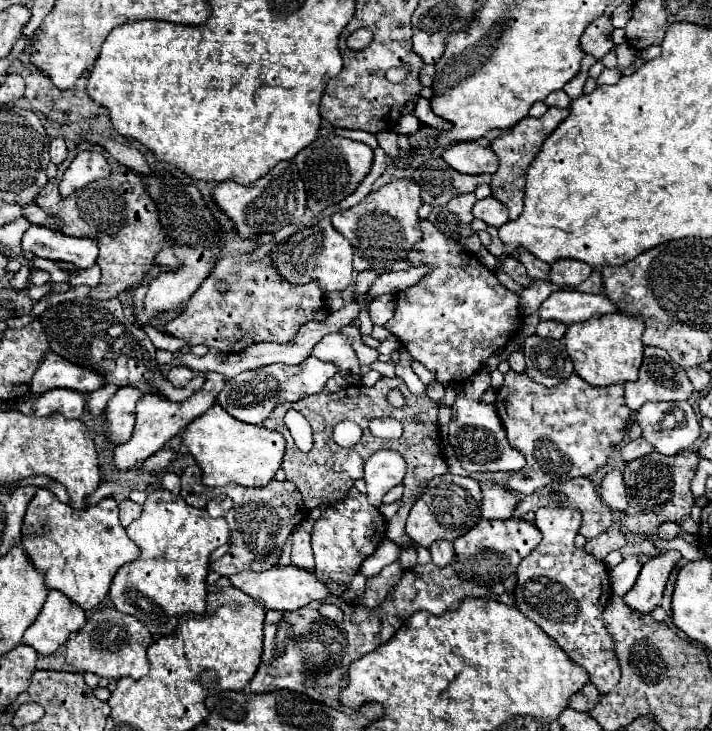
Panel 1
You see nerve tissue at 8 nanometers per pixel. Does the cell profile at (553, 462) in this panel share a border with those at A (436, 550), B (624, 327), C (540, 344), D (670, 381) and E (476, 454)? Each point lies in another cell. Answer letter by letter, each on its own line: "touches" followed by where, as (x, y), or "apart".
A: apart
B: touches (596, 385)
C: touches (542, 383)
D: touches (624, 399)
E: touches (508, 440)

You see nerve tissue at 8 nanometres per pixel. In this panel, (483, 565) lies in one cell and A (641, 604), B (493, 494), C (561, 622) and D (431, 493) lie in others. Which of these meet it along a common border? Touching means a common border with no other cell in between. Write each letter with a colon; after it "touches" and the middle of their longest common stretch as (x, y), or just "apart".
A: apart
B: touches (495, 519)
C: touches (534, 548)
D: touches (467, 531)

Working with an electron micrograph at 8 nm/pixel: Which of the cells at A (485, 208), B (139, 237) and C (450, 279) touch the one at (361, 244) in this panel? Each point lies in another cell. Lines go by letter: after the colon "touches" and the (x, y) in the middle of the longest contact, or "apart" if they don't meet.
A: apart
B: apart
C: touches (418, 242)

